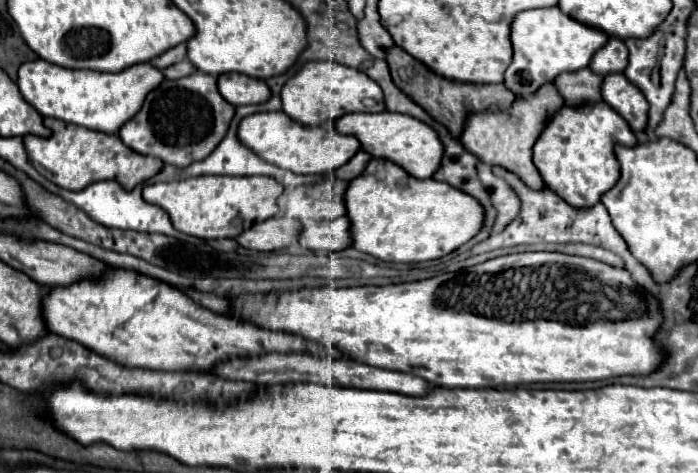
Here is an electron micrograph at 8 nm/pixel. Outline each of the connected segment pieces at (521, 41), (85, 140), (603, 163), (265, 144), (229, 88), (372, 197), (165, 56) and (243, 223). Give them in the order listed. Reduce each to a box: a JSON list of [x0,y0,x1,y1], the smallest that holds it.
[[503,7,607,97],[23,119,163,191],[533,101,637,209],[237,111,361,175],[217,73,271,107],[345,159,483,263],[151,43,187,69],[143,175,283,239]]

